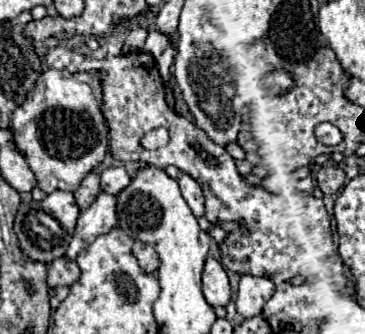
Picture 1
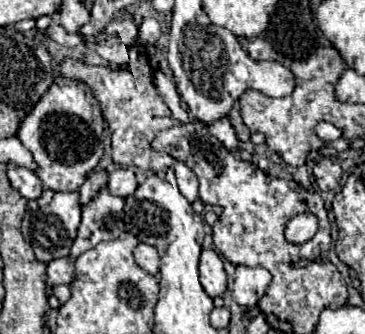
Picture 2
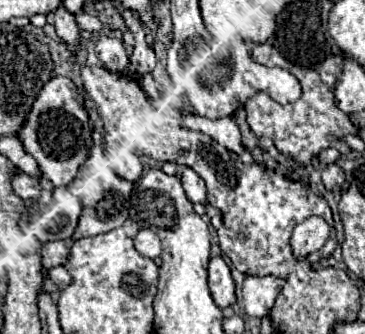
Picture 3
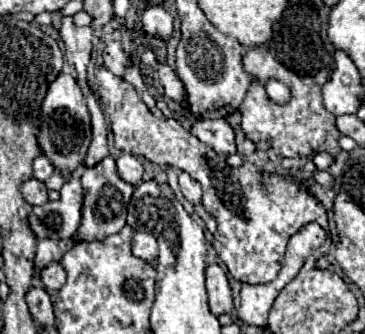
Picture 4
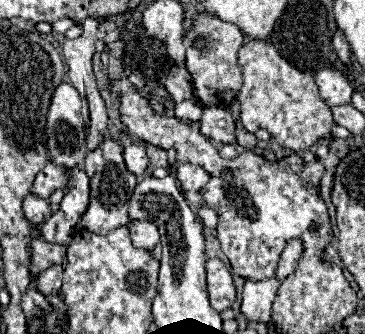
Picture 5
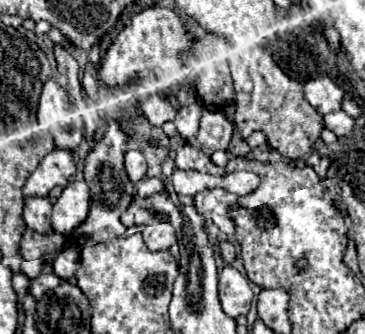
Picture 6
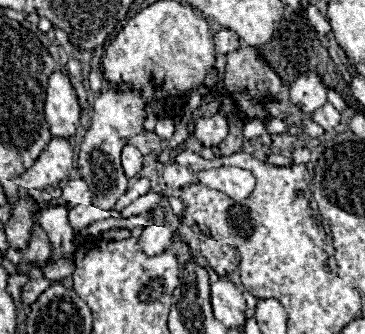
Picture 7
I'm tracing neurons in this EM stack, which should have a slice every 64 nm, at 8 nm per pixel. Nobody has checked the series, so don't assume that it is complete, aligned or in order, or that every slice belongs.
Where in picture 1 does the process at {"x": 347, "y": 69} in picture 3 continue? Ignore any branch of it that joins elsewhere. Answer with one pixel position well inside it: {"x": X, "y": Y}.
{"x": 361, "y": 94}

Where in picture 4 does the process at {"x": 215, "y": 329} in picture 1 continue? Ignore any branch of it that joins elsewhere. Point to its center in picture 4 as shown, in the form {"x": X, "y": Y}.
{"x": 231, "y": 333}

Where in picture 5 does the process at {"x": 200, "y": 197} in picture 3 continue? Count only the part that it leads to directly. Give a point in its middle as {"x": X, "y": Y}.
{"x": 193, "y": 177}

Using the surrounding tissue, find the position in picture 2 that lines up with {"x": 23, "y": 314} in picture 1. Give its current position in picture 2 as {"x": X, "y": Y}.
{"x": 25, "y": 318}

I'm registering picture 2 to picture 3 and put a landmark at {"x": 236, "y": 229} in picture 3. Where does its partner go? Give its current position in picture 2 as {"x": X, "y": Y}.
{"x": 229, "y": 224}

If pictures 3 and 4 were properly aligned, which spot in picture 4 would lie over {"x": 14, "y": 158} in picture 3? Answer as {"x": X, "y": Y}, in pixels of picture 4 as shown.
{"x": 18, "y": 154}

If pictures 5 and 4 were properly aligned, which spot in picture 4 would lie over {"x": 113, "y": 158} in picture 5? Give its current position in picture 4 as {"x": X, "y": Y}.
{"x": 112, "y": 166}

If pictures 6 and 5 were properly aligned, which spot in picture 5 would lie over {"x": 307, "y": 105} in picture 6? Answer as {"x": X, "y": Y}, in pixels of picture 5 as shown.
{"x": 312, "y": 97}

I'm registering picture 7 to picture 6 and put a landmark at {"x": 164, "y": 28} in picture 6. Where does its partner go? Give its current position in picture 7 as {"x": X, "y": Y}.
{"x": 169, "y": 21}

